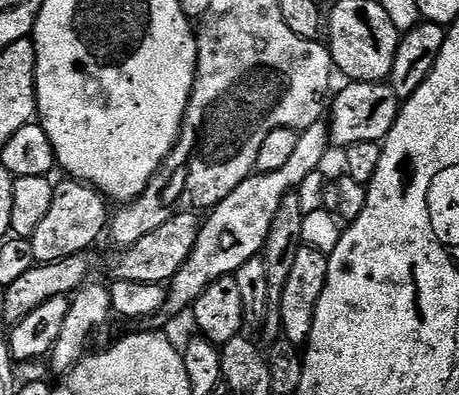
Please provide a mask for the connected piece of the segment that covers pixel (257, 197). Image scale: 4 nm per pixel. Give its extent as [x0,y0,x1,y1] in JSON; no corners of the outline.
[164,121,331,315]

